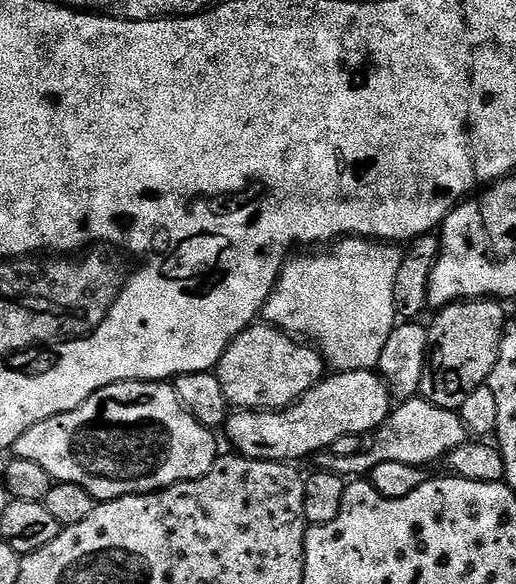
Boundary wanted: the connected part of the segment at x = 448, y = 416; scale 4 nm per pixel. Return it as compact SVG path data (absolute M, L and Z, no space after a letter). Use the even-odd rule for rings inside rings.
M415 397L399 402L390 412L377 431L373 432L374 444L367 446L352 457L331 458L329 470L343 477L366 477L369 471L382 467L385 463L395 463L398 467L426 467L429 463L445 460L460 445L468 442L468 432L457 410L449 411L428 400Z

